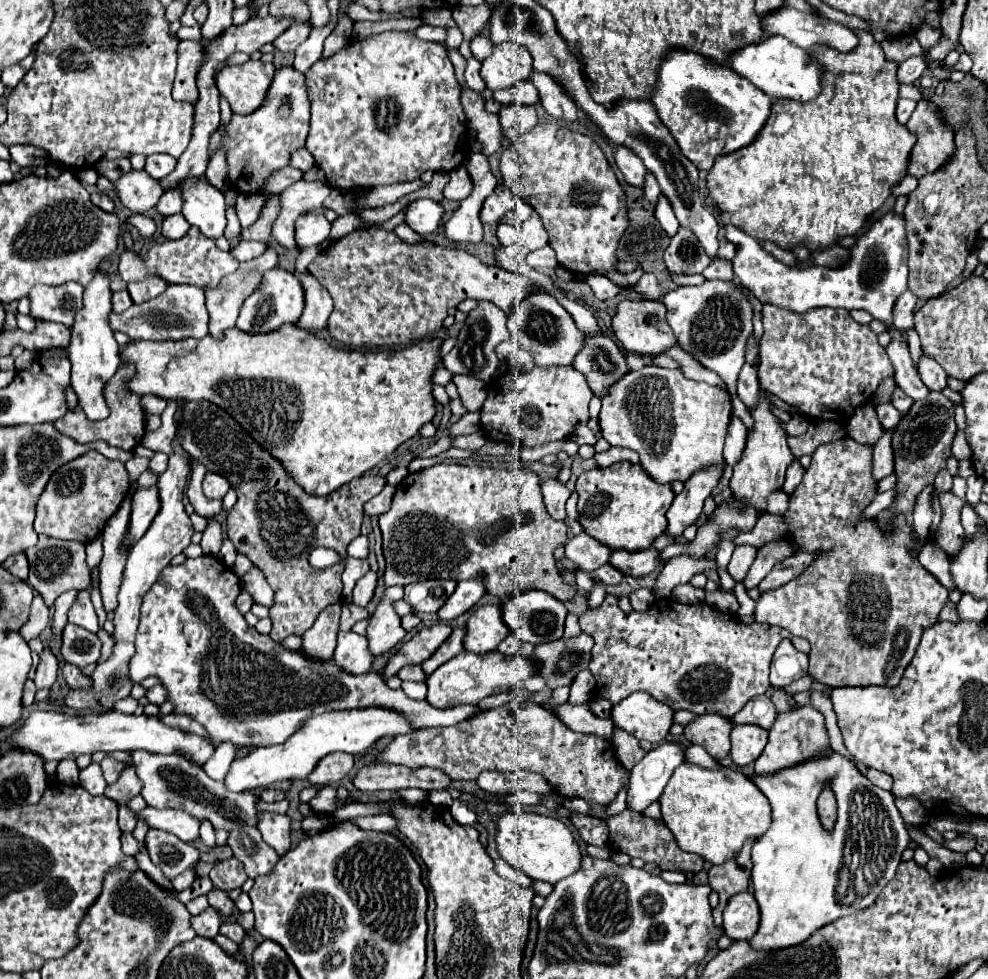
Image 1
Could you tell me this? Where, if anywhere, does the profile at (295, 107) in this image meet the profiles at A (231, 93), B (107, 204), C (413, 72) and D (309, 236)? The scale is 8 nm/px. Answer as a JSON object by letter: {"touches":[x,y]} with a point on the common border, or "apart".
{"A":{"touches":[263,99]},"B":"apart","C":{"touches":[310,109]},"D":"apart"}

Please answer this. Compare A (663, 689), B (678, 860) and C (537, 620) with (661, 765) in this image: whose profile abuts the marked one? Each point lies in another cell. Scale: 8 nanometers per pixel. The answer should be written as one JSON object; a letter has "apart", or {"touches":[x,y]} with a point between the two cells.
{"A":"apart","B":{"touches":[634,810]},"C":"apart"}

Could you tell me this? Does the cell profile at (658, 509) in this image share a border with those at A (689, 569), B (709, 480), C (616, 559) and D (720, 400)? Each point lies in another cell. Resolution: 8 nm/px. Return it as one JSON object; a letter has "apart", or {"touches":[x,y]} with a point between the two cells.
{"A":"apart","B":{"touches":[666,512]},"C":{"touches":[630,550]},"D":{"touches":[651,476]}}

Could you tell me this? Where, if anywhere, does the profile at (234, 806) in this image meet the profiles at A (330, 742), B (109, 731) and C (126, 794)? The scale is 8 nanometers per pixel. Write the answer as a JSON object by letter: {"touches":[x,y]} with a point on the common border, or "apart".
{"A":{"touches":[238,791]},"B":{"touches":[169,754]},"C":{"touches":[140,780]}}

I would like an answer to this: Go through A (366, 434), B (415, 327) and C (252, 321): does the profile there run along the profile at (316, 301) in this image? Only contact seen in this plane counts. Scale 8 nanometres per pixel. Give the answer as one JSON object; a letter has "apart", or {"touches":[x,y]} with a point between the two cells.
{"A":{"touches":[306,329]},"B":{"touches":[327,292]},"C":{"touches":[303,294]}}

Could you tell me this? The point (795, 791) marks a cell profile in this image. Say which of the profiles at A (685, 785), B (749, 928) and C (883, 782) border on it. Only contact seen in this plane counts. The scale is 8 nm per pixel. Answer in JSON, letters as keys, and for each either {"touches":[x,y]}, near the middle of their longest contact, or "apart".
{"A":{"touches":[769,804]},"B":{"touches":[759,915]},"C":{"touches":[875,785]}}

